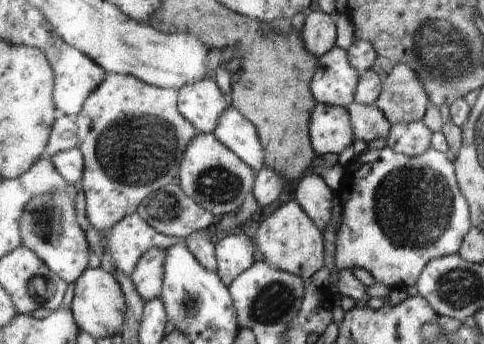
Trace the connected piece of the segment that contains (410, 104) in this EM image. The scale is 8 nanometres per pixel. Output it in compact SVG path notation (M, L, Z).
M405 63L398 64L382 79L381 95L374 102L390 124L421 121L429 104L424 81Z

